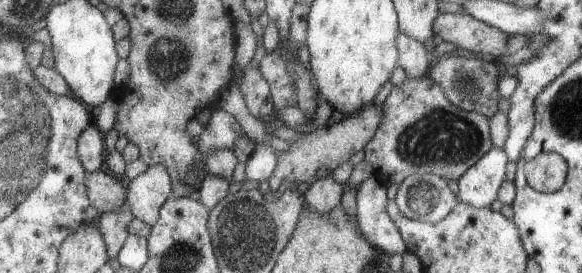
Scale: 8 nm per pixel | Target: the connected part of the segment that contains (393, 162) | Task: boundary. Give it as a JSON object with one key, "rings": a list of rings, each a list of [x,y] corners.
{"rings":[[[430,77],[405,79],[392,90],[383,103],[383,120],[371,142],[363,148],[365,160],[372,164],[375,177],[385,186],[400,184],[409,176],[430,173],[443,179],[458,180],[491,150],[490,118],[474,111],[465,111],[448,100],[443,88]]]}

